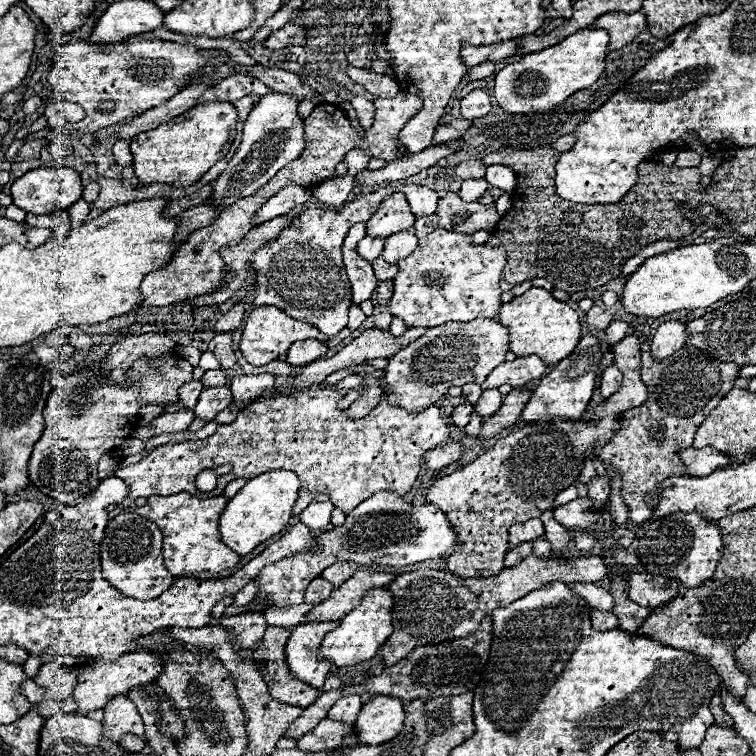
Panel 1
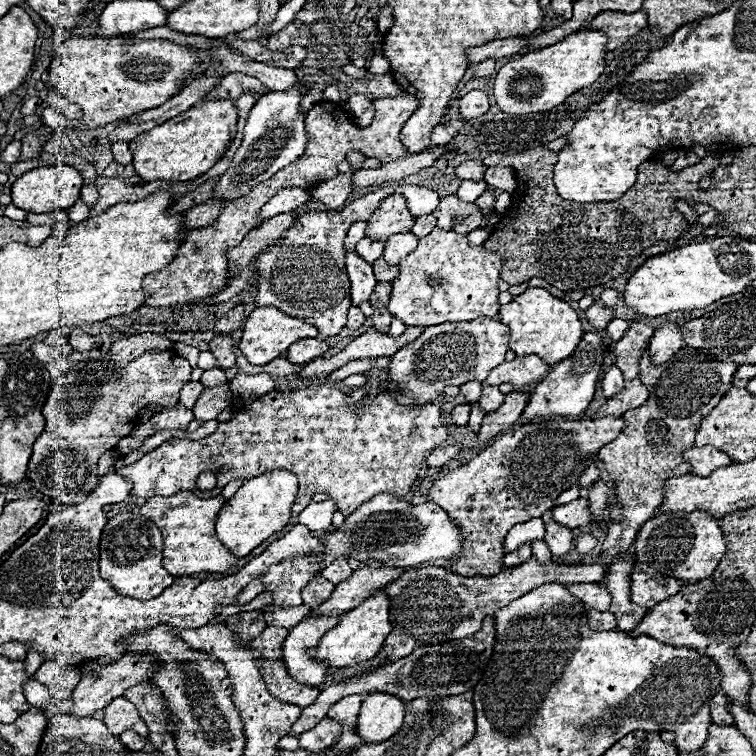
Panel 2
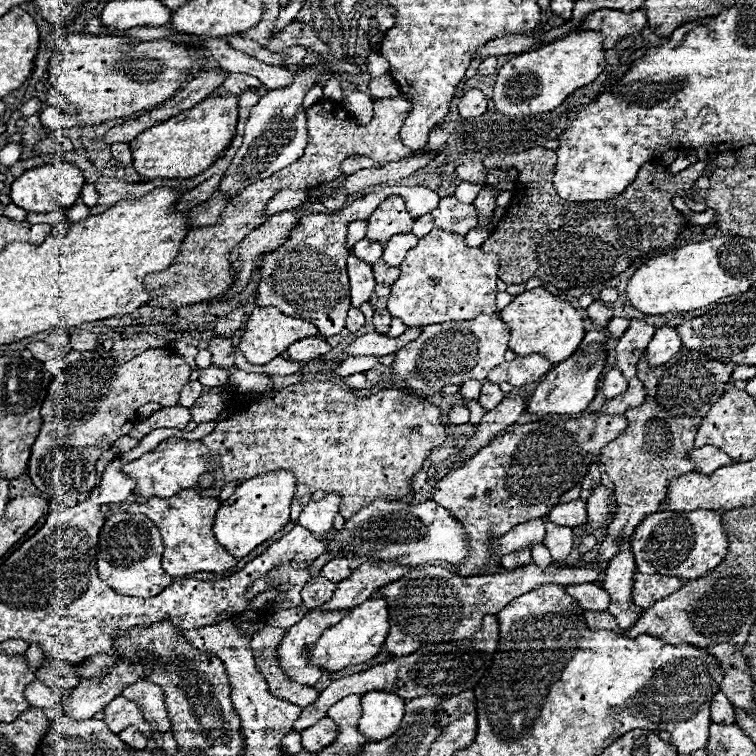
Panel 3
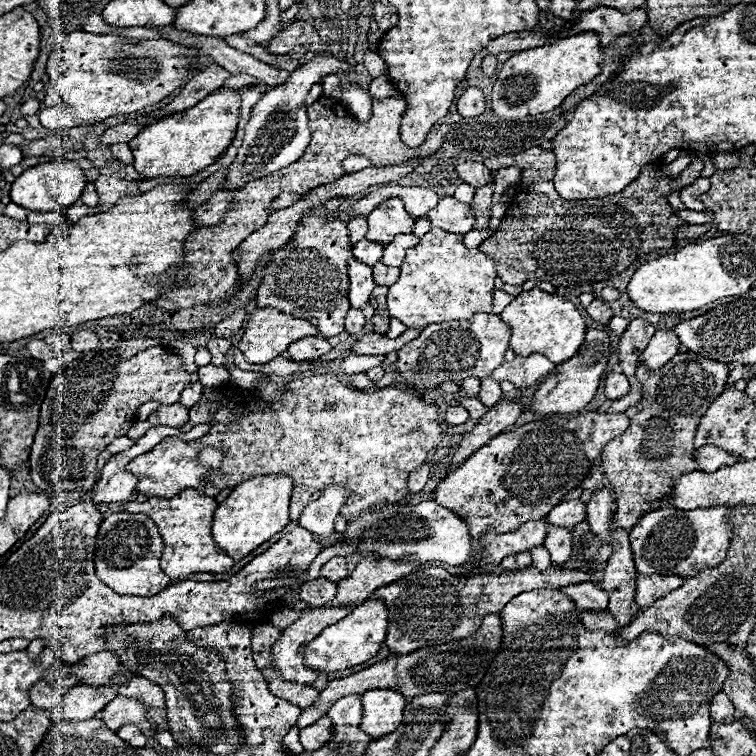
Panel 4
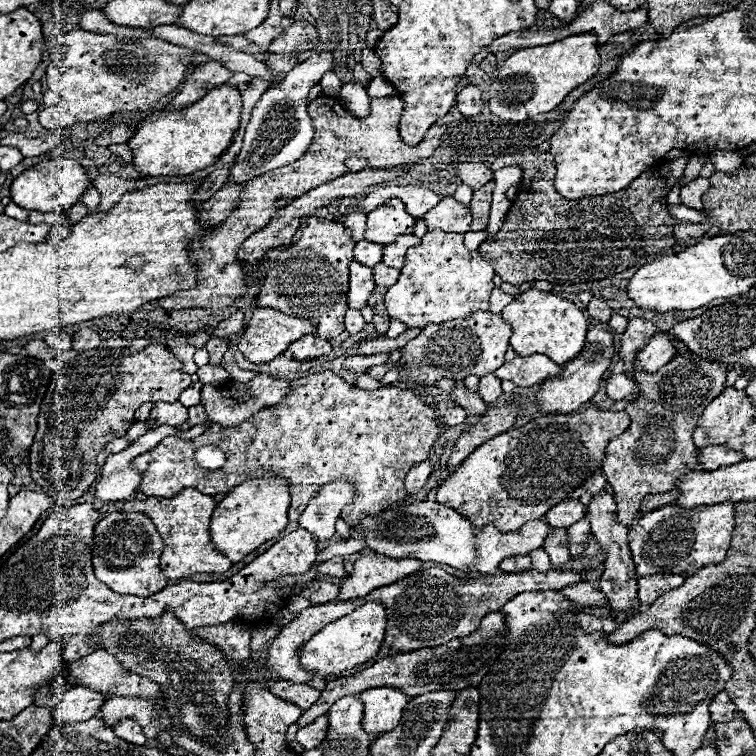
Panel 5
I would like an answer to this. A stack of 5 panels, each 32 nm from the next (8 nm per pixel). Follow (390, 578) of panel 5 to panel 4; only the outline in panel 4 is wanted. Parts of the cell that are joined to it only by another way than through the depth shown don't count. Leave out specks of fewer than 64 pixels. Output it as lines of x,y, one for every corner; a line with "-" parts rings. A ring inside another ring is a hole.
366,556
352,570
352,574
338,582
336,596
328,602
328,606
336,604
360,604
364,602
376,588
388,586
406,574
414,572
418,564
414,562
392,562
378,556

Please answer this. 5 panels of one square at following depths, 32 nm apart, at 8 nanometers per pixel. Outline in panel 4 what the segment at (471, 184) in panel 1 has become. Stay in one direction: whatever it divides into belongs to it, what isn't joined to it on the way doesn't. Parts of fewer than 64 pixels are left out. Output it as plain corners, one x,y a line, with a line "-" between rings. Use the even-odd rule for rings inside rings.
460,184
458,188
456,188
456,192
454,192
454,198
456,200
460,200
460,202
464,202
464,204
470,204
472,200
474,200
474,194
476,194
476,186
470,186
470,184

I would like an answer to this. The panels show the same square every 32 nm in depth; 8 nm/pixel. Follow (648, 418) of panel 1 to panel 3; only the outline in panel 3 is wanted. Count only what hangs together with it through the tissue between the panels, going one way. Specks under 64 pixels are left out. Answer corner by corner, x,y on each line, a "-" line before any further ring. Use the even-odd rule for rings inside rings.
682,348
668,364
660,368
648,368
648,360
644,358
638,362
638,378
644,384
648,398
642,406
624,412
628,428
616,440
612,440
600,450
600,462
610,480
614,482
614,494
618,500
618,516
614,522
610,522
608,536
604,538
598,552
600,562
610,562
612,556
620,550
620,544
624,544
624,540
626,542
632,540
632,532
636,530
636,526
640,526
640,520
644,520
644,516
650,516
652,512
658,512
662,500
666,498
668,480
692,472
692,462
686,458
686,454
694,448
694,436
700,426
700,420
708,414
712,404
716,404
716,400
720,400
720,396
730,388
732,370
734,370
732,362
724,364
718,360
708,360
702,352
690,348

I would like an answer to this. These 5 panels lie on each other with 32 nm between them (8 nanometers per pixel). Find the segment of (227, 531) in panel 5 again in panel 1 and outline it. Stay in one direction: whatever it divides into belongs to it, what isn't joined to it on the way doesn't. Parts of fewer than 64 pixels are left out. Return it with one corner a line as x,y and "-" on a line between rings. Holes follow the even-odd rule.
272,470
248,480
248,484
226,504
220,516
222,542
240,556
252,552
258,544
286,528
298,492
300,492
298,476
290,470

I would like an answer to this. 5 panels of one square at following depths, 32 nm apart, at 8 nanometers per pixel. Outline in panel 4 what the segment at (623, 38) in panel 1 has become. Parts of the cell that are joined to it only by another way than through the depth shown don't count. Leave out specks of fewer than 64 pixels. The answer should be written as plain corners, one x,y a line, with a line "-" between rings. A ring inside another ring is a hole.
598,6
590,12
584,12
580,16
580,20
566,30
562,36
570,36
570,34
580,34
580,32
596,32
600,34
600,42
602,46
610,46
618,36
624,34
632,34
636,30
640,30
646,24
646,10
638,8
634,12
620,12
620,10
612,10
606,6

